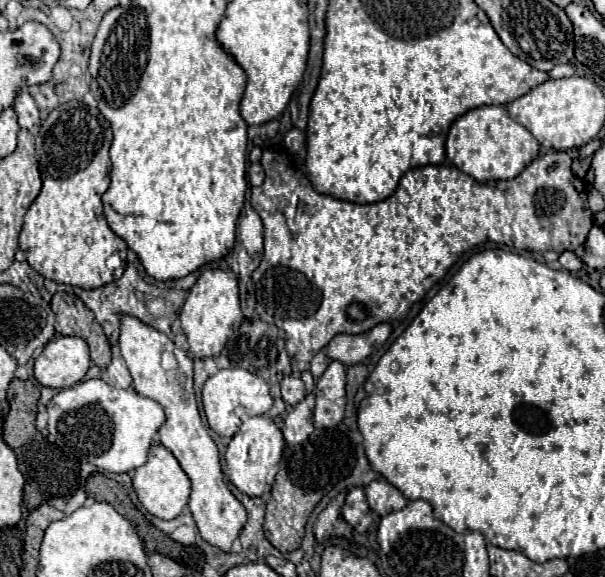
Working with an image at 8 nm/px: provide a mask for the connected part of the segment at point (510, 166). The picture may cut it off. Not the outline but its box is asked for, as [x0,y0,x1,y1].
[446,105,540,181]

